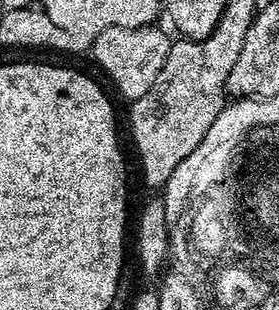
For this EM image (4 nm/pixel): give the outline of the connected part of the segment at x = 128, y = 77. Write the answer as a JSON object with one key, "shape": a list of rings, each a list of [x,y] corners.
{"shape":[[[145,25],[139,29],[108,27],[108,31],[100,31],[100,35],[96,35],[92,56],[98,60],[99,67],[114,80],[115,87],[127,97],[127,102],[133,103],[140,99],[158,82],[160,71],[168,59],[172,37],[169,32],[166,34],[158,28],[154,25]]]}

